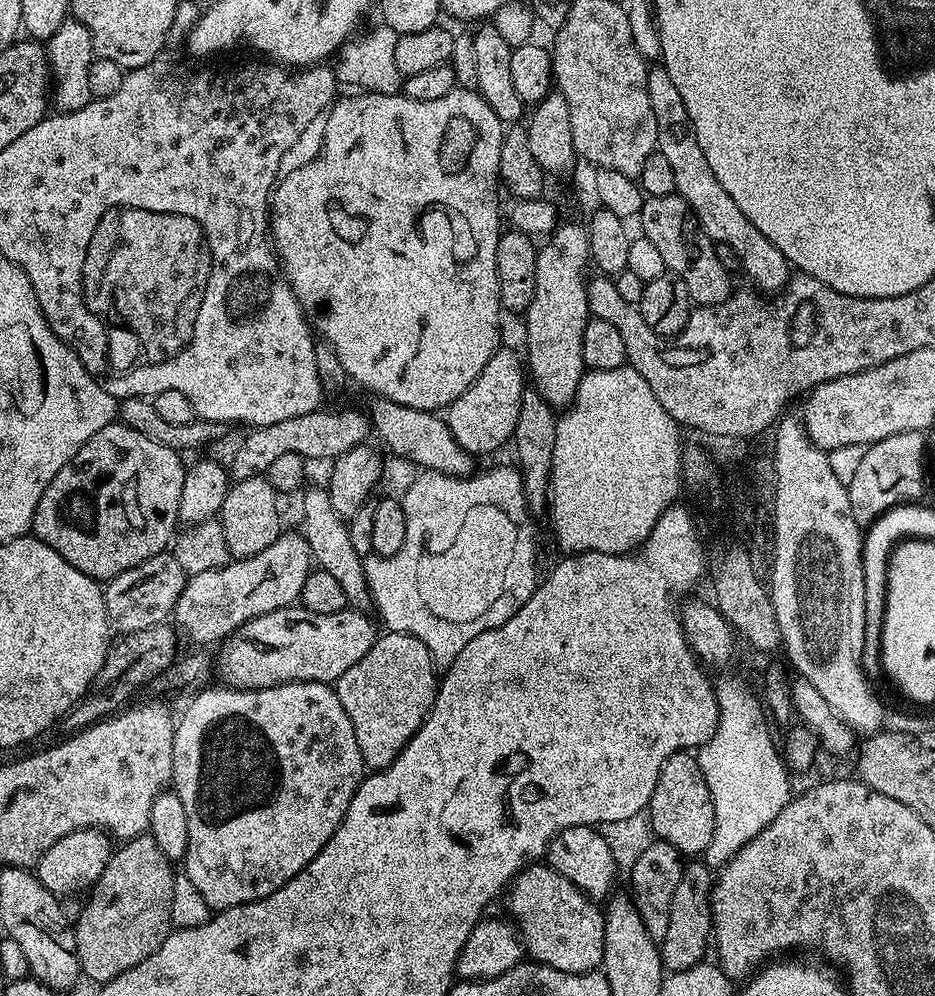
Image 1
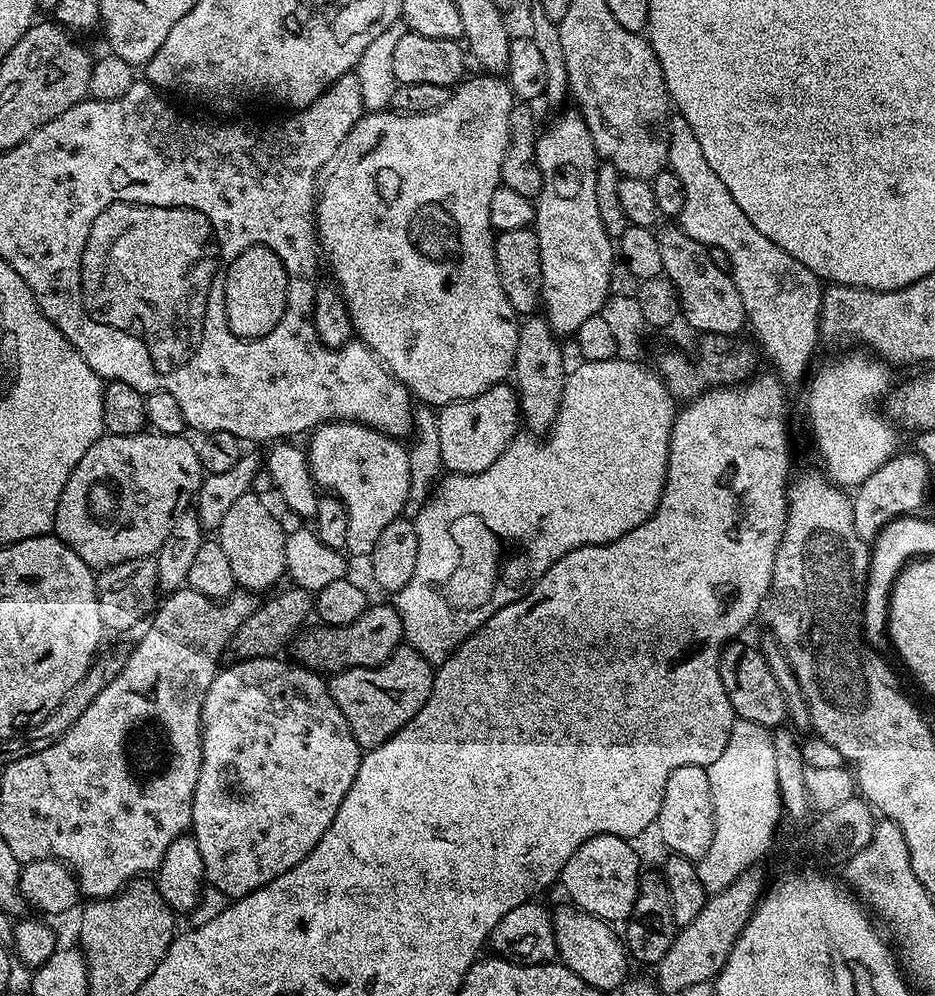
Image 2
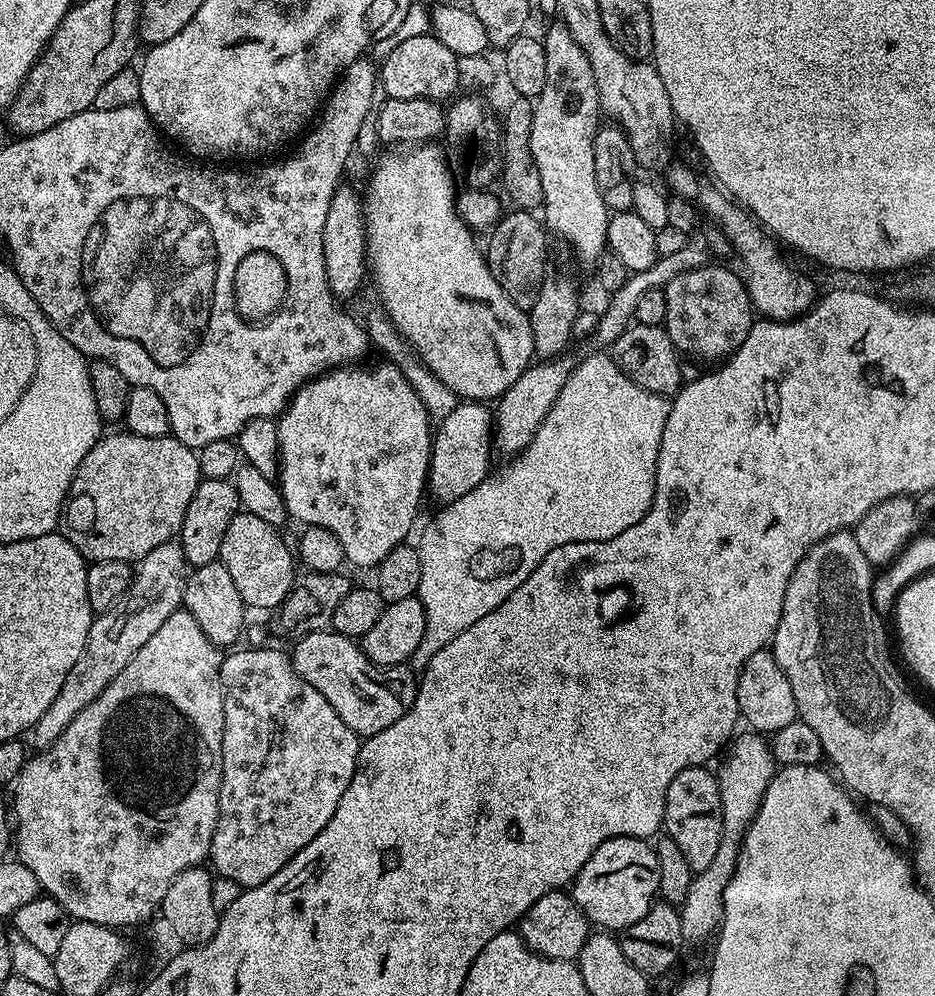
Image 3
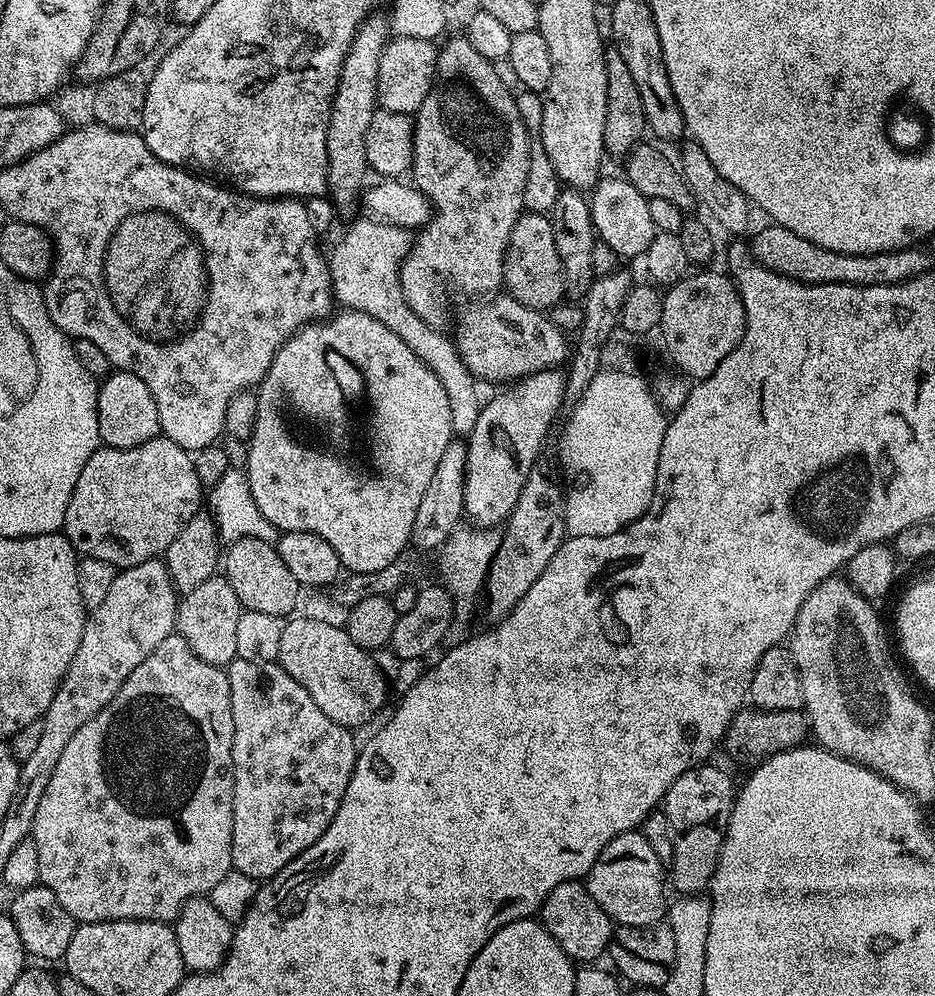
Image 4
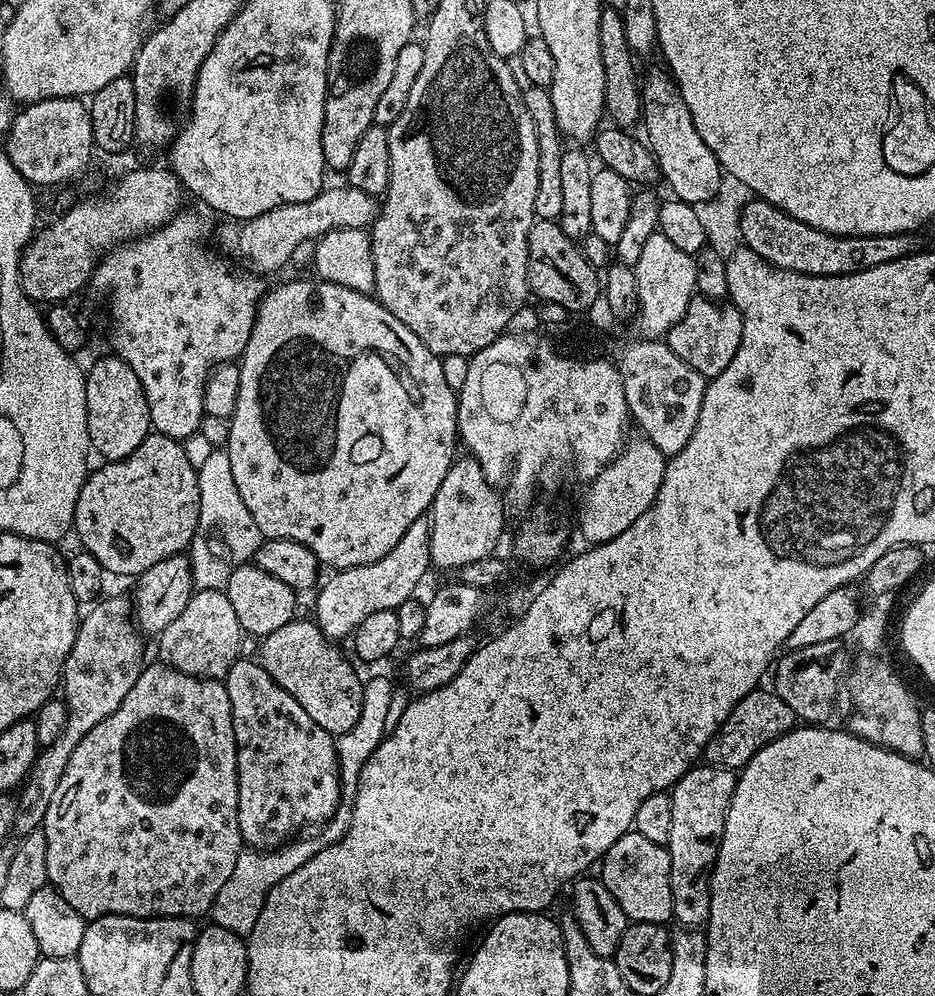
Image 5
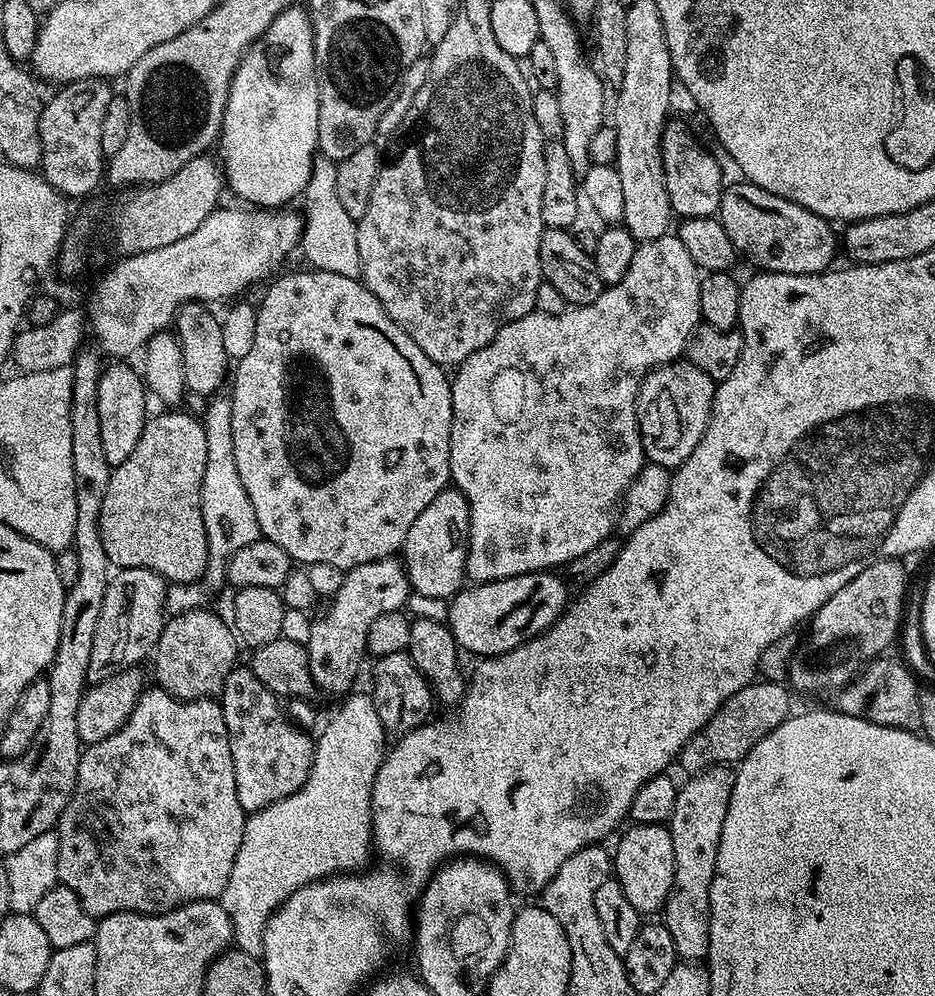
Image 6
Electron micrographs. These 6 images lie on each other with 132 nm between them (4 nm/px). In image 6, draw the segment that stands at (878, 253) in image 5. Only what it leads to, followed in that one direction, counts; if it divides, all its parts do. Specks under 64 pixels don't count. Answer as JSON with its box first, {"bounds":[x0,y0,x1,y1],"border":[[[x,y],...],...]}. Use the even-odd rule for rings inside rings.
{"bounds":[718,182,838,276],"border":[[[747,182],[739,183],[734,185],[731,183],[721,193],[718,219],[729,235],[731,244],[743,259],[761,271],[799,276],[825,272],[833,265],[831,262],[836,254],[836,248],[838,252],[838,236],[837,233],[835,236],[833,225],[829,221],[780,195],[772,194]]]}

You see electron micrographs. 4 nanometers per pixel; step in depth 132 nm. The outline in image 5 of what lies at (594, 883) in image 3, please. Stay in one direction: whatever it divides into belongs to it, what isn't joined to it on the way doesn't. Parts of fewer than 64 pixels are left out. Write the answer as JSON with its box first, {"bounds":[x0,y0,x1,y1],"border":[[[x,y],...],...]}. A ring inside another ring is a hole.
{"bounds":[599,830,673,925],"border":[[[635,830],[627,832],[599,861],[599,880],[614,894],[614,902],[622,906],[629,921],[637,924],[667,925],[673,919],[670,894],[670,854],[663,844],[655,844]]]}

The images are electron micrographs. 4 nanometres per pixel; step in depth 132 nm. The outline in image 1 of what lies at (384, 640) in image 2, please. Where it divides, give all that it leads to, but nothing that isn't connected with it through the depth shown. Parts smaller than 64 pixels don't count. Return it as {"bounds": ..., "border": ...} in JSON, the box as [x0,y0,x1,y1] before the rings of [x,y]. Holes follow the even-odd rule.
{"bounds":[220,606,378,690],"border":[[[303,606],[262,614],[223,641],[220,676],[224,680],[221,681],[237,690],[273,688],[275,684],[295,684],[297,680],[331,685],[354,662],[366,658],[366,650],[374,646],[378,629],[364,615],[368,614],[351,606],[334,614],[314,614]]]}

